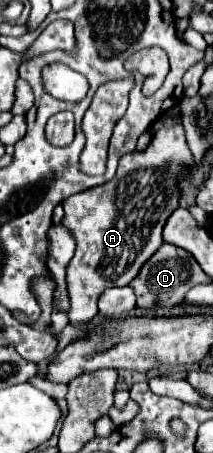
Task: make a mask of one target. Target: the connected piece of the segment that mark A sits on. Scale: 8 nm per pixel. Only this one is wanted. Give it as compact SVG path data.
M183 126L155 132L143 152L125 154L111 182L73 194L63 202L63 224L73 230L77 248L67 266L67 290L71 298L69 322L81 328L97 314L97 300L105 288L127 286L139 268L163 244L161 230L169 214L177 208L177 176L183 166L193 166L193 156L185 142Z

